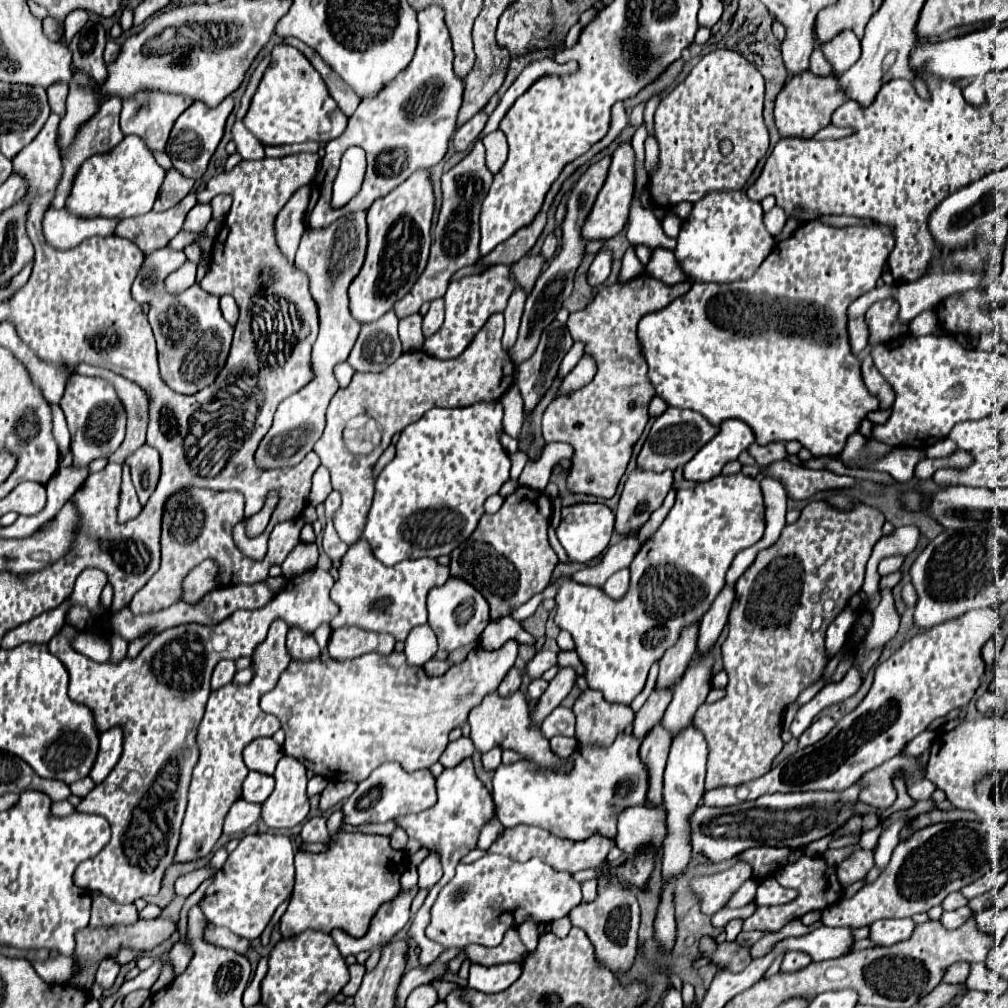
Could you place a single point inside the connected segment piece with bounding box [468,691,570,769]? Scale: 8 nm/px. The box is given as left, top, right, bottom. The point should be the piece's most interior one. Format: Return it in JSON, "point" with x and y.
{"point":[505,722]}

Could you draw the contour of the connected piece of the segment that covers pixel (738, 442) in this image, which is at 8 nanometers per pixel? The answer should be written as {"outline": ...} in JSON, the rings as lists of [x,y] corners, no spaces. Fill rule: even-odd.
{"outline":[[[728,419],[720,425],[720,433],[688,461],[688,465],[684,467],[684,479],[696,483],[706,483],[714,479],[716,475],[720,475],[722,467],[728,461],[738,459],[738,455],[752,443],[752,429],[738,419]]]}

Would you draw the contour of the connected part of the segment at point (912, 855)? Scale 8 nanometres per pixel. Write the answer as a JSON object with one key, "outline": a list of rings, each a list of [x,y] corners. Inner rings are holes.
{"outline":[[[954,821],[954,823],[936,823],[924,829],[918,829],[910,835],[910,839],[898,843],[892,853],[888,867],[878,878],[864,885],[853,897],[841,897],[836,903],[822,911],[822,925],[828,927],[866,927],[878,919],[902,919],[912,917],[916,913],[926,913],[928,909],[940,905],[952,891],[960,891],[972,881],[980,879],[988,871],[988,823],[978,821]]]}

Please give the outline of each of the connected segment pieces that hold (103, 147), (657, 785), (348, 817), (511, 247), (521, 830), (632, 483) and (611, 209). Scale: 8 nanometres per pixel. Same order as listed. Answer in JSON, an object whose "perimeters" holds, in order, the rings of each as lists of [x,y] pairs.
{"perimeters":[[[[106,99],[102,103],[100,111],[84,127],[80,127],[78,135],[75,136],[74,143],[66,151],[66,155],[61,158],[64,161],[64,177],[62,177],[60,185],[58,185],[58,191],[56,191],[56,197],[54,197],[54,203],[52,203],[54,209],[62,209],[64,207],[66,195],[70,195],[70,183],[74,181],[78,165],[82,165],[86,159],[94,154],[100,153],[102,155],[106,151],[112,151],[124,139],[124,135],[120,131],[120,125],[118,125],[118,115],[120,115],[120,99]]],[[[658,723],[654,729],[650,729],[642,741],[640,757],[650,771],[648,803],[662,805],[662,775],[664,775],[670,743],[672,743],[672,735],[662,727],[662,723]]],[[[382,763],[368,779],[364,779],[356,791],[346,799],[342,805],[344,823],[358,827],[366,823],[386,823],[390,819],[396,819],[400,815],[410,813],[422,813],[424,809],[430,809],[436,803],[436,787],[434,777],[428,769],[406,773],[398,763]]],[[[542,211],[528,227],[516,231],[516,235],[506,239],[502,245],[498,245],[486,257],[482,257],[480,263],[492,263],[492,265],[496,265],[496,263],[512,265],[512,263],[516,263],[518,259],[528,255],[528,251],[534,247],[534,243],[538,241],[544,225],[546,225],[546,213]]],[[[516,825],[512,829],[504,829],[502,837],[498,837],[492,845],[490,845],[490,853],[498,853],[498,855],[504,855],[512,861],[528,861],[530,857],[540,857],[542,861],[546,861],[548,865],[552,865],[554,869],[558,871],[570,871],[570,873],[576,873],[576,871],[582,871],[582,869],[590,869],[590,867],[598,867],[610,847],[614,847],[614,841],[608,839],[608,837],[602,837],[602,835],[592,835],[590,839],[586,841],[568,841],[568,839],[556,839],[556,835],[540,829],[540,827],[530,827],[530,825]]],[[[632,471],[624,483],[618,511],[616,511],[616,531],[630,533],[632,529],[642,527],[652,511],[656,511],[668,491],[672,489],[672,471]]],[[[622,143],[616,153],[612,155],[612,163],[610,163],[610,169],[608,169],[608,177],[606,177],[606,183],[604,187],[600,189],[598,193],[598,199],[590,211],[590,217],[582,229],[582,235],[584,239],[588,241],[594,241],[594,239],[610,239],[614,237],[616,233],[620,233],[628,221],[628,213],[630,213],[630,205],[632,205],[632,197],[634,197],[634,179],[636,179],[636,169],[634,169],[634,163],[636,163],[636,157],[634,157],[634,151],[628,143]]]]}

